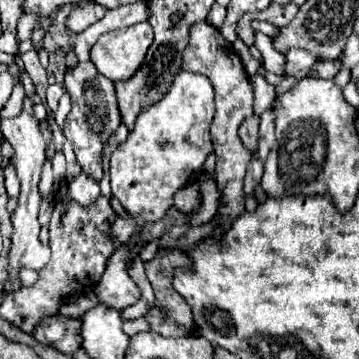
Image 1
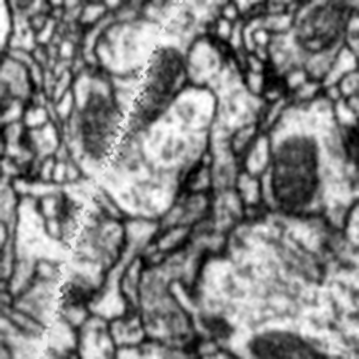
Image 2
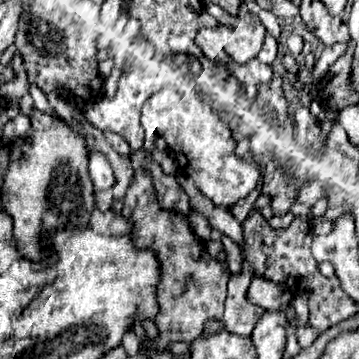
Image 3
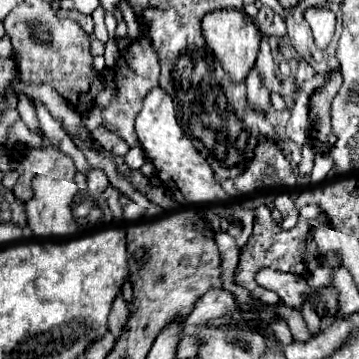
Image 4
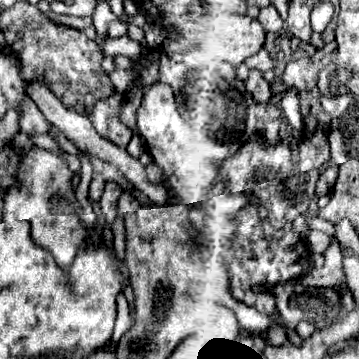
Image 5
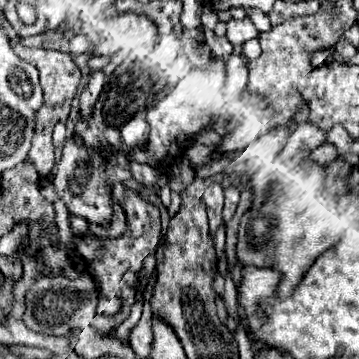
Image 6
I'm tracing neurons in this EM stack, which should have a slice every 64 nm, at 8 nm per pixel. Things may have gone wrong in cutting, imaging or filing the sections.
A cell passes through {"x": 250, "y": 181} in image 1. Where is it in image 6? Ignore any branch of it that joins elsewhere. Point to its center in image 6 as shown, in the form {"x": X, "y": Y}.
{"x": 212, "y": 199}

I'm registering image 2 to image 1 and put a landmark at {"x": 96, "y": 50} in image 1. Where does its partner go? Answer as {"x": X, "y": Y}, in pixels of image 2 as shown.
{"x": 100, "y": 48}

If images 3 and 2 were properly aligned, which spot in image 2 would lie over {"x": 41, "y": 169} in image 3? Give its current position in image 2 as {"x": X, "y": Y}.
{"x": 315, "y": 162}

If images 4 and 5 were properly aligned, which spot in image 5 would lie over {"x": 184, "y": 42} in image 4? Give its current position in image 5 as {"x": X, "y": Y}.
{"x": 191, "y": 58}

